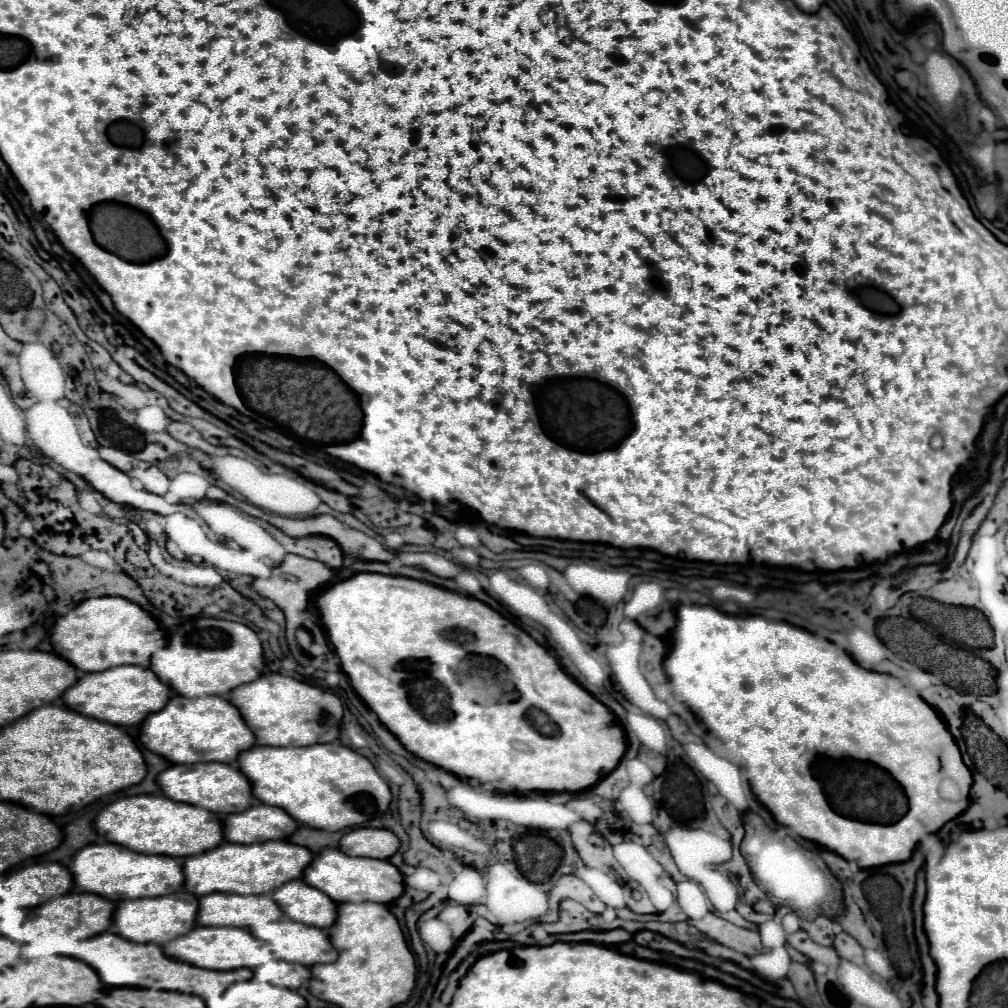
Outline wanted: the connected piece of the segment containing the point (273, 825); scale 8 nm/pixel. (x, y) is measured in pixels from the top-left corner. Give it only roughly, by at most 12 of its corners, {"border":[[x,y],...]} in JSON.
{"border":[[254,805],[224,819],[230,843],[288,839],[296,821],[280,807]]}

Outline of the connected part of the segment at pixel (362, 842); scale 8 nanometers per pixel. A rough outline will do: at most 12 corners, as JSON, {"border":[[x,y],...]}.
{"border":[[352,829],[340,839],[350,857],[390,859],[400,839],[388,829]]}

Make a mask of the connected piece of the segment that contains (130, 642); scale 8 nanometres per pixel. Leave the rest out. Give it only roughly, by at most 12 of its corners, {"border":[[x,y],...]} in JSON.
{"border":[[124,597],[84,599],[52,647],[82,673],[148,667],[168,645]]}

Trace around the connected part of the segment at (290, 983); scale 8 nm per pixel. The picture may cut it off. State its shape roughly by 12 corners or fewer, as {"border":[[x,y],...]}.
{"border":[[278,961],[258,967],[256,977],[286,989],[310,979],[304,965]]}

